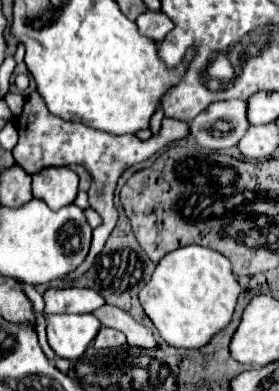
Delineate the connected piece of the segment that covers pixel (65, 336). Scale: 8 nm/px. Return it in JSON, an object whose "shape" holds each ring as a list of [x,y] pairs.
{"shape":[[[51,314],[47,340],[57,356],[75,360],[95,340],[101,322],[93,314]]]}

